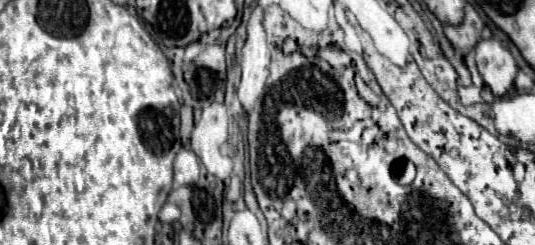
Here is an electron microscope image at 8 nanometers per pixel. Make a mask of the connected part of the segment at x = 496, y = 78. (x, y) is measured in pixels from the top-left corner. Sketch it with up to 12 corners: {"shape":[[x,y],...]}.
{"shape":[[481,38],[475,60],[495,96],[511,92],[517,62],[501,40]]}

